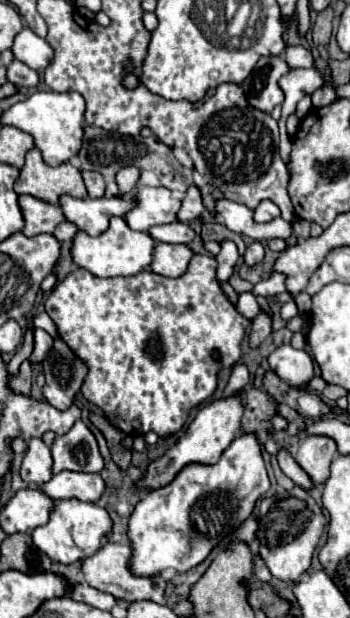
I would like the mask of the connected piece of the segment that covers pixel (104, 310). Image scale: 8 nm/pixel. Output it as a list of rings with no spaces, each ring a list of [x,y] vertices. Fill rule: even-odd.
[[[194,255],[186,273],[182,277],[176,277],[176,279],[168,279],[168,277],[162,277],[162,275],[156,275],[148,269],[132,275],[132,277],[108,277],[108,279],[102,279],[102,277],[96,277],[92,273],[88,273],[86,269],[78,269],[74,273],[70,273],[64,281],[60,281],[56,285],[56,289],[50,293],[50,297],[46,299],[46,313],[50,315],[50,319],[56,323],[56,329],[60,333],[60,337],[68,343],[68,347],[82,359],[88,363],[88,377],[82,385],[82,393],[84,397],[98,405],[106,417],[112,421],[112,425],[116,425],[120,431],[128,433],[128,435],[144,435],[148,431],[154,431],[158,433],[160,437],[168,437],[176,431],[182,429],[182,425],[186,423],[188,419],[188,413],[192,407],[198,407],[200,403],[204,403],[206,399],[210,399],[218,387],[218,379],[216,379],[216,373],[220,367],[226,367],[226,365],[232,365],[232,361],[238,361],[240,357],[240,343],[246,335],[246,327],[250,325],[250,321],[246,317],[242,317],[236,307],[228,301],[228,297],[222,293],[220,289],[220,283],[216,279],[216,259],[212,255]],[[212,349],[218,349],[222,353],[222,359],[220,361],[214,361],[212,359]]]

